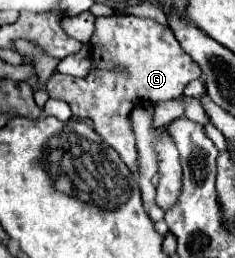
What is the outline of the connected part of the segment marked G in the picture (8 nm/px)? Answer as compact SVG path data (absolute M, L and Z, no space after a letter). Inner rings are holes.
M96 18L90 48L94 50L94 62L98 62L98 70L94 70L94 74L88 74L86 78L52 74L44 82L44 90L50 98L64 100L72 108L74 118L88 116L94 122L94 130L122 156L126 166L130 166L130 170L138 176L136 142L128 118L132 108L140 102L158 104L160 100L174 100L176 96L182 96L186 84L202 76L200 68L188 54L184 54L172 30L150 18ZM112 64L122 64L126 68L126 74L110 70Z

